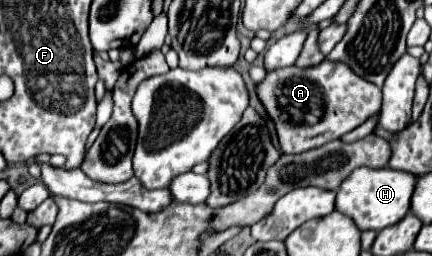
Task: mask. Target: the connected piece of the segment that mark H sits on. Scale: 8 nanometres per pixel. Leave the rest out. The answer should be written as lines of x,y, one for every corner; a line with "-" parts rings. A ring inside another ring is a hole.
356,168
340,186
336,194
336,210
354,220
360,230
380,232
386,226
398,224
410,212
410,196
414,192
416,176
392,168

